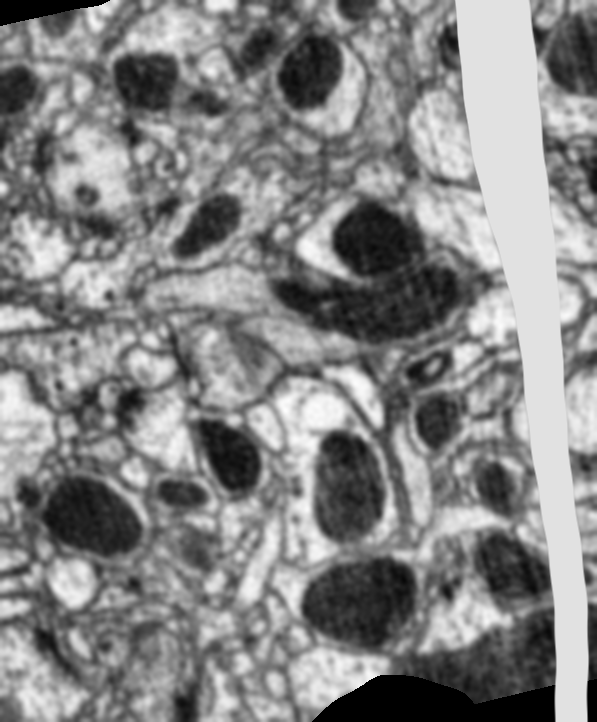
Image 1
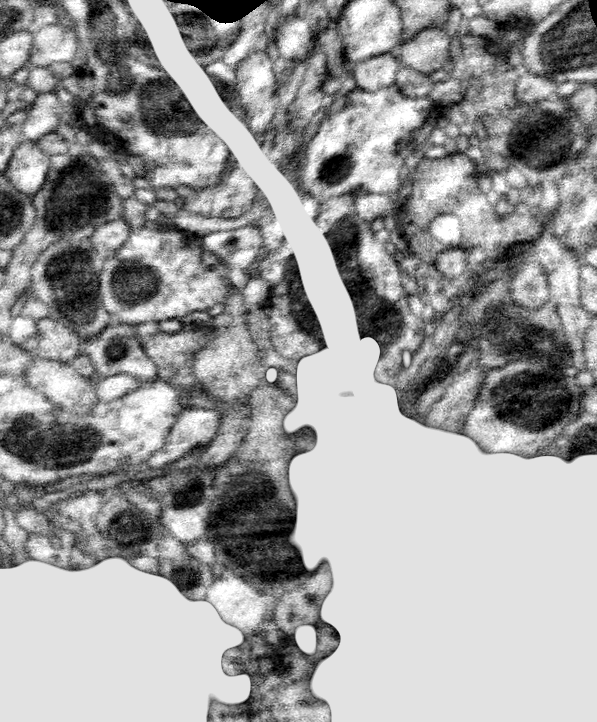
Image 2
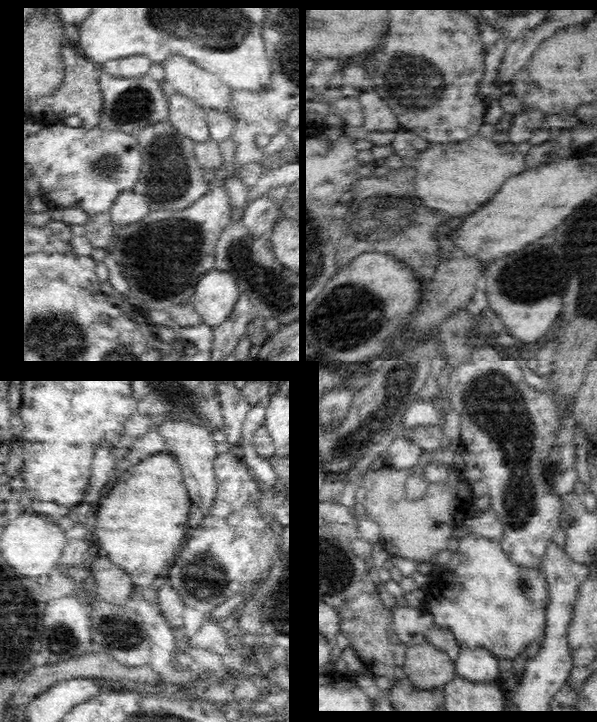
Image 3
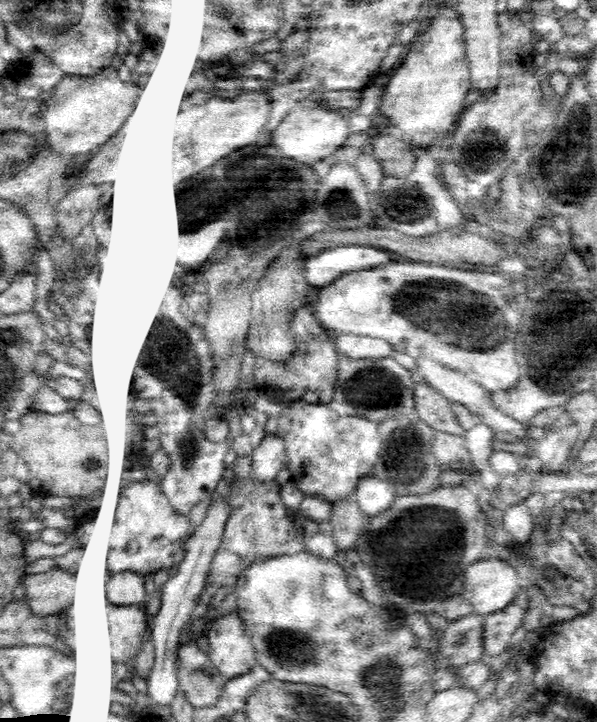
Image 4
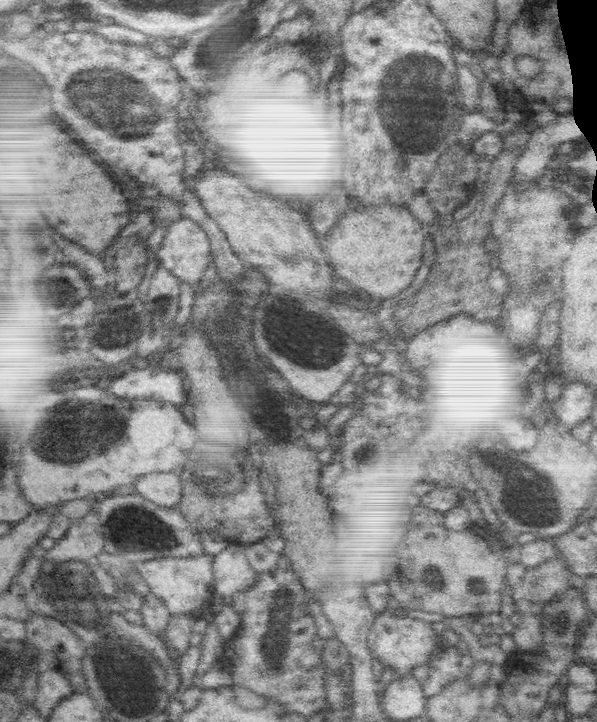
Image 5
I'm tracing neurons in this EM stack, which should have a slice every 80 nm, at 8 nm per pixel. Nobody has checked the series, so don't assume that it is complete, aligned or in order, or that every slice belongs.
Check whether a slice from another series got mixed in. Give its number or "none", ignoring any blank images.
none

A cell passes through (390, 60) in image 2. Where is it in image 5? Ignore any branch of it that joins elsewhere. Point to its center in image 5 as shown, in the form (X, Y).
(403, 699)

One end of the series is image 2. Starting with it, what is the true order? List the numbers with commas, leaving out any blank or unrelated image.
2, 3, 4, 1, 5

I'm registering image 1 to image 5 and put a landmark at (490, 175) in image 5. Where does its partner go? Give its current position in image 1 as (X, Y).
(449, 6)

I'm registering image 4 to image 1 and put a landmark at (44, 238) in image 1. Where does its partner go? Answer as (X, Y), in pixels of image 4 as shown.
(131, 516)

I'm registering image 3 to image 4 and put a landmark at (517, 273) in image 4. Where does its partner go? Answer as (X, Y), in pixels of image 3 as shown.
(226, 698)

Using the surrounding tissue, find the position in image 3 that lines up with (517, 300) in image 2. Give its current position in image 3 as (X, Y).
(346, 410)

